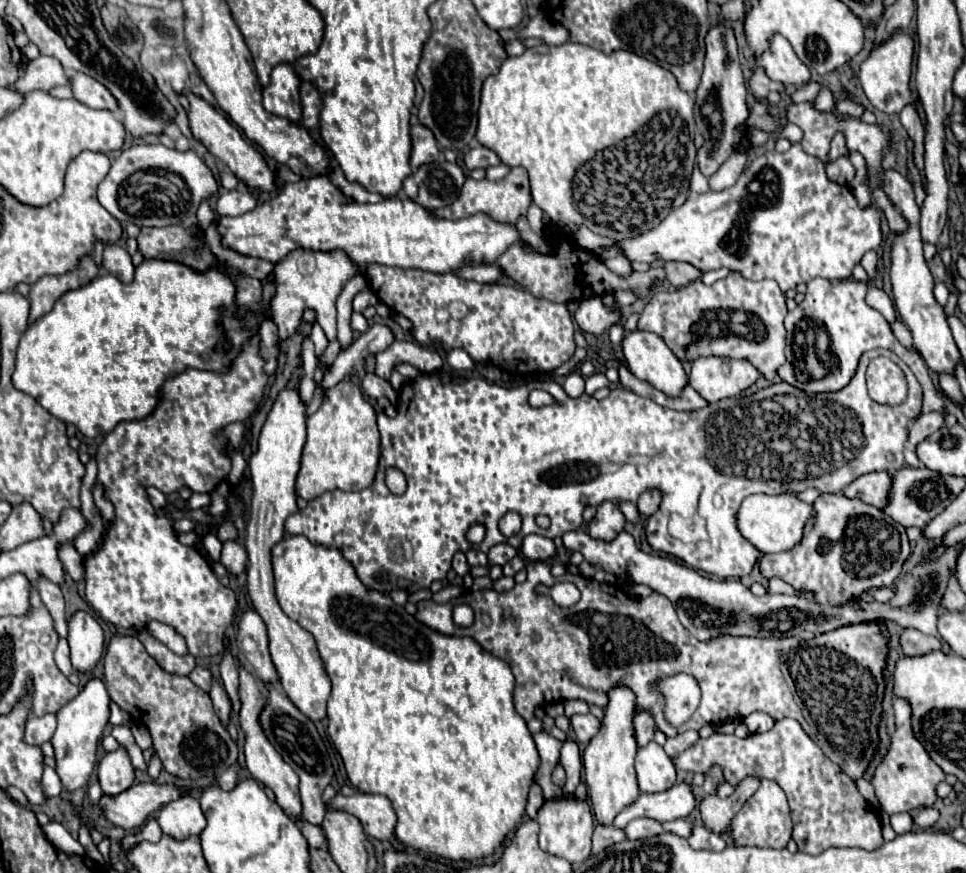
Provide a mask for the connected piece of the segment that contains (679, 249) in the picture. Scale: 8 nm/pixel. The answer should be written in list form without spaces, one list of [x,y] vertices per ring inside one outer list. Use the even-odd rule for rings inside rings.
[[[793,144],[783,154],[765,152],[743,170],[733,186],[719,192],[711,190],[705,194],[695,194],[695,198],[689,198],[681,208],[673,210],[657,228],[633,240],[625,240],[621,246],[629,260],[647,264],[655,260],[683,260],[697,266],[701,272],[727,266],[731,272],[741,272],[749,280],[771,278],[783,292],[817,276],[827,280],[849,278],[853,266],[861,262],[863,254],[881,244],[879,214],[873,208],[861,210],[851,188],[831,182],[823,166],[825,164],[819,158],[803,152],[801,144]],[[747,192],[755,192],[759,204],[751,206]]]

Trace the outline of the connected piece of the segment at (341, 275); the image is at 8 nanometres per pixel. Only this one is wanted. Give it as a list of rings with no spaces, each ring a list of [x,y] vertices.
[[[295,250],[281,264],[275,266],[277,274],[277,294],[271,302],[271,314],[279,328],[279,338],[285,340],[289,334],[295,334],[301,322],[301,314],[308,306],[315,306],[320,317],[320,326],[327,334],[327,340],[337,340],[337,310],[335,300],[345,286],[345,282],[355,276],[359,270],[349,262],[343,252],[313,252],[313,250]]]

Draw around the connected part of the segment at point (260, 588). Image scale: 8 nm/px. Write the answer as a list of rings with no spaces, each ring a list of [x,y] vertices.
[[[297,384],[287,386],[279,398],[275,400],[269,418],[259,436],[259,448],[253,454],[249,468],[251,468],[251,482],[253,482],[253,498],[251,498],[251,516],[247,524],[247,590],[255,610],[267,624],[269,634],[269,652],[271,660],[277,668],[281,688],[289,696],[289,700],[313,722],[325,718],[325,704],[331,694],[331,680],[323,668],[323,660],[319,650],[315,648],[315,638],[311,632],[301,628],[295,620],[291,620],[279,606],[273,588],[273,570],[271,570],[271,548],[283,538],[285,534],[285,520],[287,516],[295,514],[297,508],[297,474],[301,464],[301,454],[305,446],[305,404],[299,398]]]

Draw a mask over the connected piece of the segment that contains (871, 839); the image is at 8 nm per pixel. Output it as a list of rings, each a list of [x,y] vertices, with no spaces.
[[[793,718],[779,720],[769,732],[749,734],[747,738],[737,738],[735,734],[713,734],[709,738],[701,738],[695,746],[673,758],[673,764],[689,772],[705,772],[711,764],[719,764],[725,782],[733,788],[737,788],[747,776],[775,780],[789,800],[793,840],[803,854],[817,856],[831,846],[875,850],[883,844],[877,812],[859,794],[855,782],[821,752],[821,748]]]

